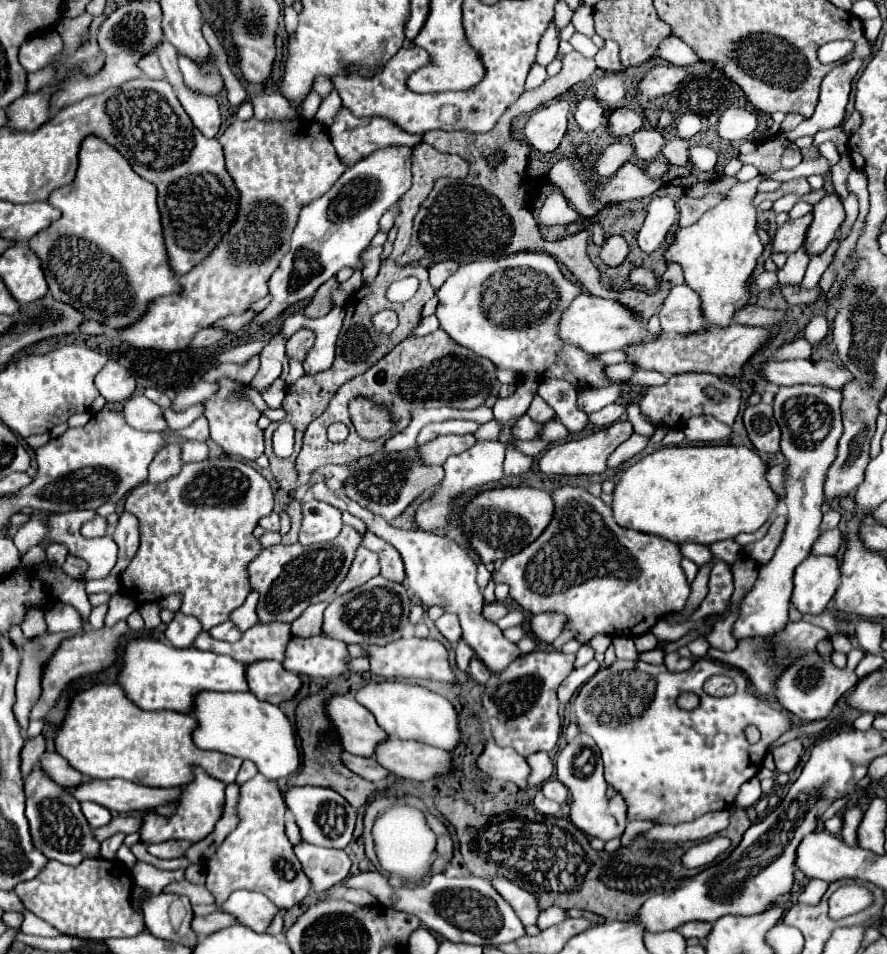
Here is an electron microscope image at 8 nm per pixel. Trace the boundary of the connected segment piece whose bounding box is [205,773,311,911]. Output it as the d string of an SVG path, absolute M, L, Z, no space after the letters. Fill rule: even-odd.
M261 773L241 785L241 799L237 805L239 825L225 837L225 843L217 849L213 859L205 861L207 873L207 889L215 895L217 907L229 897L235 889L247 889L255 893L263 893L271 903L277 903L281 911L291 909L301 903L309 889L309 877L303 873L301 863L293 855L291 843L283 831L285 817L283 795L275 781L267 781Z

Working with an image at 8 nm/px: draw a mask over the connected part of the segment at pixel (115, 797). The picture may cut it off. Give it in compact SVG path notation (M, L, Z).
M83 779L71 789L77 801L93 801L113 813L151 811L161 803L177 801L177 789L155 789L125 779Z

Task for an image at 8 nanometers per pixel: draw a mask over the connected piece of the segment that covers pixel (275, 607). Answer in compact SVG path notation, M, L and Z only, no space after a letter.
M343 525L343 531L339 533L337 539L327 541L327 543L319 543L317 547L313 545L273 545L261 551L261 555L253 561L253 565L249 565L249 575L251 575L251 587L255 591L259 591L259 605L257 605L257 615L259 621L267 623L267 621L295 621L311 603L321 603L321 601L331 601L335 595L337 585L345 579L355 553L359 549L363 541L363 535L359 531L355 531L349 525Z

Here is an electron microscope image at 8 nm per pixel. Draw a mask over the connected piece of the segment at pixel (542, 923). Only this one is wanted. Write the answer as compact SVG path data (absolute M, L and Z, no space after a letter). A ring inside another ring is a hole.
M549 907L549 909L541 911L539 921L537 921L537 927L539 927L539 929L547 929L547 927L551 927L551 925L561 923L563 919L565 919L565 911L563 911L561 907Z

